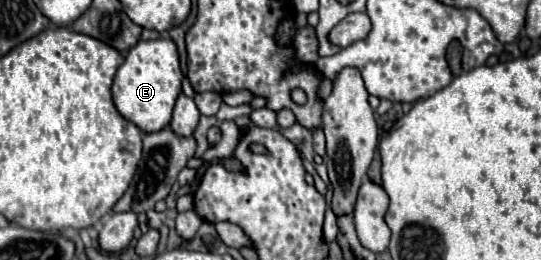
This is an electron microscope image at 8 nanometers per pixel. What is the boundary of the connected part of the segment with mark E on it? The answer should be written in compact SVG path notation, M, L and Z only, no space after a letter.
M162 37L162 39L156 39L156 41L138 41L126 53L124 63L116 71L114 85L112 85L112 99L114 99L114 105L116 105L118 113L124 119L134 123L144 133L154 133L154 131L160 131L160 129L168 127L168 123L172 119L174 101L180 95L180 91L182 91L180 85L182 85L182 71L180 71L180 61L178 61L178 53L176 53L174 41L168 39L168 37Z

